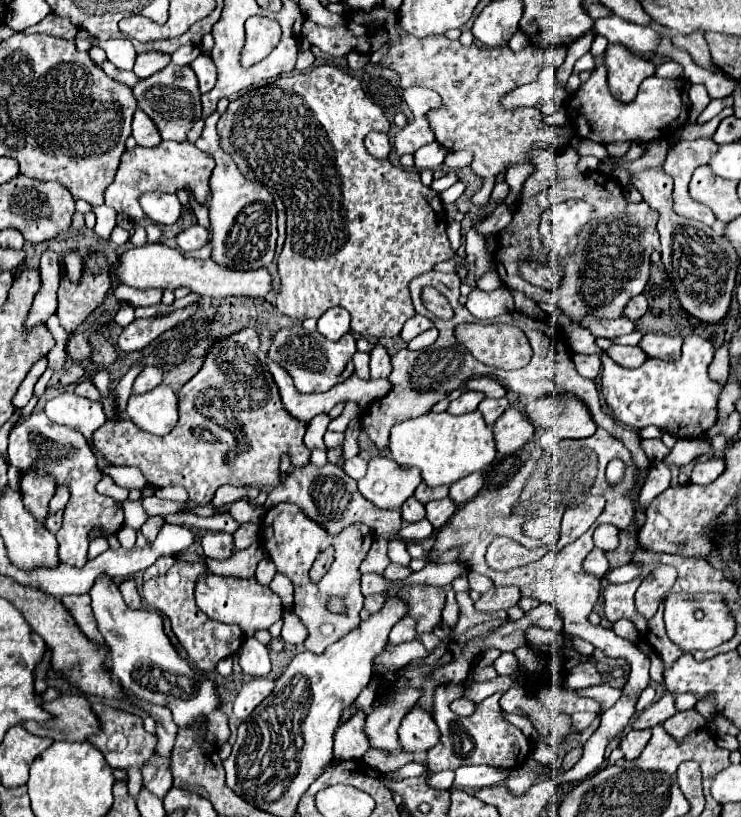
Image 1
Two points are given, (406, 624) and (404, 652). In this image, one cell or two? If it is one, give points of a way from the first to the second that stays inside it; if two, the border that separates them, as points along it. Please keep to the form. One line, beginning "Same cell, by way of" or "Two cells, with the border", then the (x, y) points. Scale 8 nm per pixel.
Two cells, with the border (388, 642), (391, 642), (393, 645), (399, 645), (399, 643), (409, 643), (409, 641), (414, 641), (417, 638)

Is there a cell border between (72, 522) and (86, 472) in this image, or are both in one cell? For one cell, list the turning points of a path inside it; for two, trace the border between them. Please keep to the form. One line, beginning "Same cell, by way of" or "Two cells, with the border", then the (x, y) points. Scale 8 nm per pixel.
Same cell, by way of (85, 498)

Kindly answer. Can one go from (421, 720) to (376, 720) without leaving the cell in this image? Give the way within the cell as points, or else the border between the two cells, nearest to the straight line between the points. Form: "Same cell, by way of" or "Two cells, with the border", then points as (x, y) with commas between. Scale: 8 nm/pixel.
Two cells, with the border (401, 749), (400, 741), (398, 738), (398, 730), (401, 721), (403, 720), (403, 717), (405, 717), (405, 715), (407, 715), (407, 713), (416, 705)

